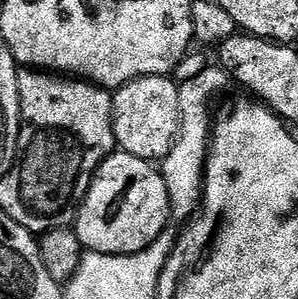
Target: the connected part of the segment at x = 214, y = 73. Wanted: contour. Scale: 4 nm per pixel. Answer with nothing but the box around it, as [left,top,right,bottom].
[161,67,229,223]

